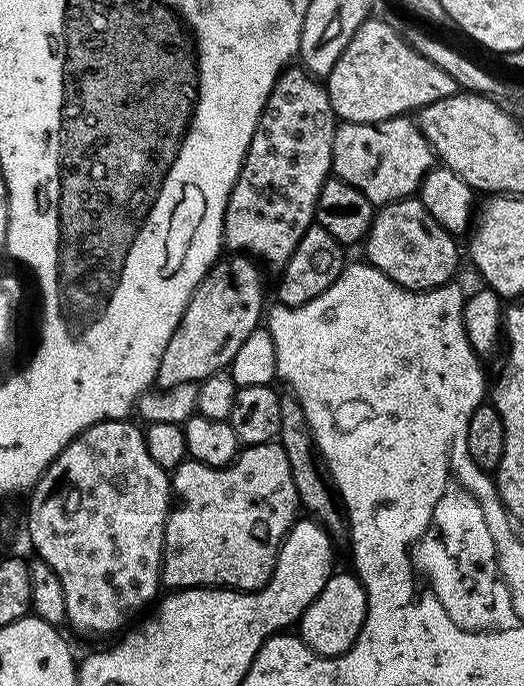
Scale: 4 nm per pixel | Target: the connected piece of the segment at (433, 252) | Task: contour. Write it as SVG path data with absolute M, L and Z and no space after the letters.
M419 198L396 200L392 204L383 205L373 215L372 225L366 239L363 241L362 249L366 255L367 263L377 268L382 274L386 274L393 282L403 288L409 288L411 292L428 292L431 288L442 288L445 284L453 283L452 275L460 264L460 252L456 249L457 237L447 232L441 224L436 221L426 210L426 206Z

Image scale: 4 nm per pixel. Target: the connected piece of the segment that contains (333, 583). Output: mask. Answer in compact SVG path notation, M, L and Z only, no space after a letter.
M351 571L339 572L329 576L318 598L314 598L298 621L300 639L313 648L317 656L342 656L350 651L368 616L368 594L360 577Z

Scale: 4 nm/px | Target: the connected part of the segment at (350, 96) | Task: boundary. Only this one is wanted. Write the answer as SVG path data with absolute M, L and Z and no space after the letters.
M375 18L366 19L362 26L358 26L354 38L350 38L338 62L334 62L334 70L330 70L326 78L326 87L334 114L349 124L377 124L395 116L412 114L428 104L438 102L447 96L454 96L458 91L454 78L450 78L446 70L438 70L434 62L422 58L422 54L411 48L401 33L400 36L396 33L394 25Z

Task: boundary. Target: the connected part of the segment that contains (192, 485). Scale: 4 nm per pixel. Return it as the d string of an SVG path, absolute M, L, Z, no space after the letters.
M273 442L245 447L224 468L211 468L188 458L174 469L170 479L175 504L164 531L161 585L168 590L231 588L257 592L263 588L300 508L283 446Z

